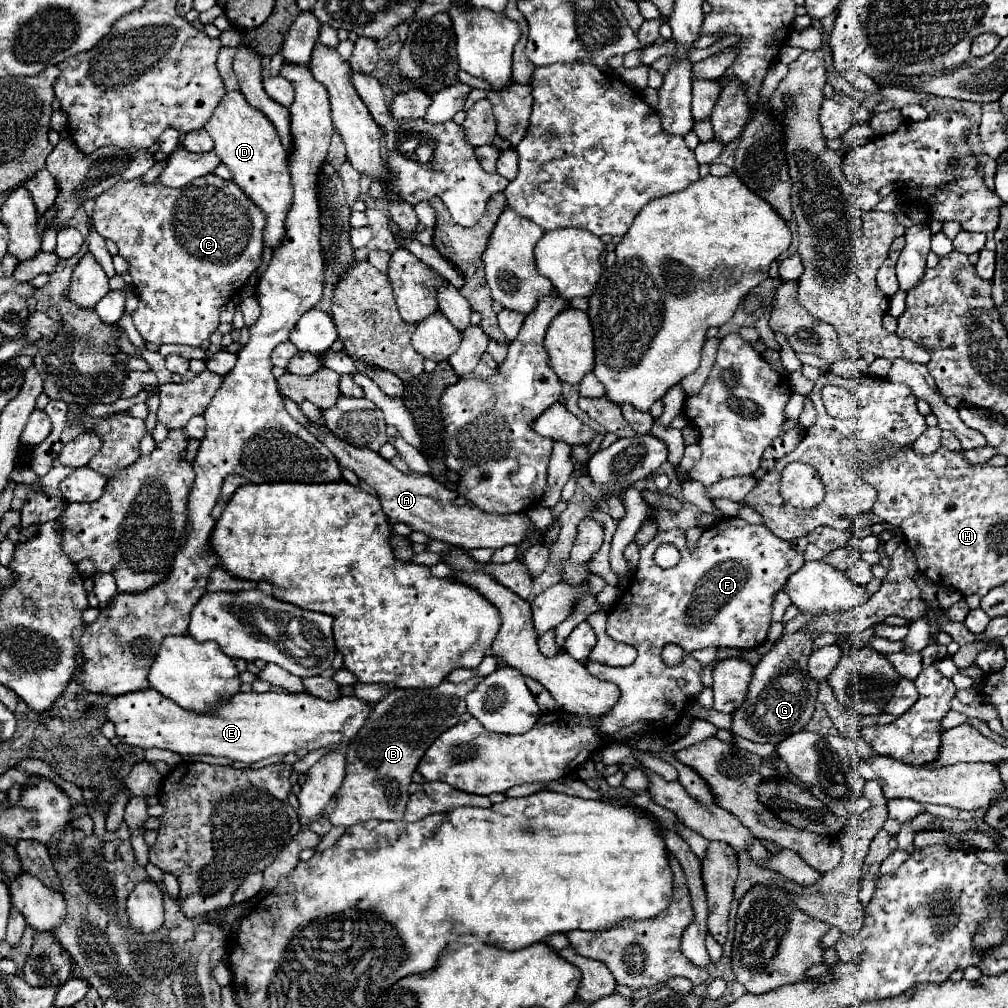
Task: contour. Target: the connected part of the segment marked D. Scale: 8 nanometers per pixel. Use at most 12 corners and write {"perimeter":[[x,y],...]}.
{"perimeter":[[239,90],[205,130],[233,182],[285,234],[291,176],[275,126]]}

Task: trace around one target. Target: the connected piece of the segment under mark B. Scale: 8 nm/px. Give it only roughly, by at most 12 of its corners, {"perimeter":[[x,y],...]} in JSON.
{"perimeter":[[483,678],[397,688],[347,746],[333,826],[401,820]]}

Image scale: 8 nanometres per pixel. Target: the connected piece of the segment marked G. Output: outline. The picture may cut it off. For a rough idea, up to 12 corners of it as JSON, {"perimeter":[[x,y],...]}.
{"perimeter":[[785,634],[753,670],[731,732],[777,746],[813,716],[815,638]]}

